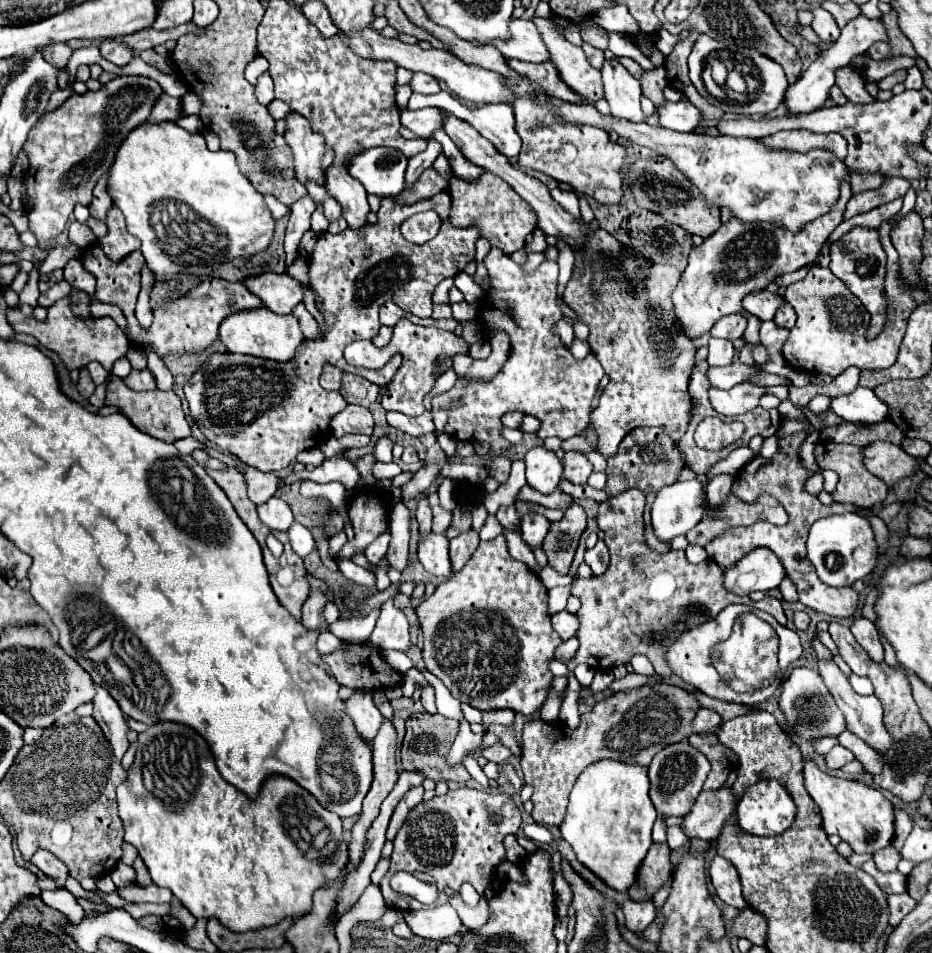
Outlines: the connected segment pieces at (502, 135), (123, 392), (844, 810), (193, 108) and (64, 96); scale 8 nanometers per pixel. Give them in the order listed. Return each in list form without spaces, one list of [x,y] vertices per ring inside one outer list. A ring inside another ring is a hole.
[[[440,91],[440,93],[436,93],[436,95],[416,95],[416,93],[414,93],[414,95],[410,97],[410,101],[408,101],[407,108],[420,109],[420,107],[430,107],[430,105],[442,107],[442,109],[450,111],[452,115],[456,115],[458,119],[464,119],[466,123],[470,123],[482,137],[486,137],[488,141],[492,141],[492,145],[494,145],[502,155],[506,155],[508,159],[518,157],[522,141],[520,141],[520,137],[518,137],[518,133],[516,133],[516,129],[514,129],[514,111],[512,111],[510,105],[484,105],[484,107],[480,107],[480,109],[466,109],[466,107],[464,107],[458,99],[454,99],[450,93]]]
[[[112,377],[110,385],[108,385],[108,393],[106,393],[106,405],[116,405],[122,409],[122,413],[132,421],[132,425],[136,425],[136,429],[144,431],[150,437],[162,439],[166,443],[174,443],[176,439],[184,439],[191,435],[191,425],[188,425],[182,407],[180,407],[180,397],[174,391],[144,391],[144,393],[136,393],[132,389],[128,389],[124,385],[124,381],[120,377]]]
[[[806,759],[804,763],[804,785],[820,807],[822,827],[828,835],[838,833],[854,849],[854,853],[874,853],[890,845],[894,835],[892,803],[878,789],[872,789],[862,781],[832,777],[820,771],[812,759]]]
[[[188,91],[188,93],[182,97],[182,111],[184,111],[184,115],[196,115],[200,109],[202,109],[200,97],[196,97],[196,93]]]
[[[68,87],[58,88],[50,96],[44,114],[60,107],[72,94],[73,94],[73,90]]]

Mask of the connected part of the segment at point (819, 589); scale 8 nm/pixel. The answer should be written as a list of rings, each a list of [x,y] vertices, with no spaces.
[[[798,431],[798,433],[790,435],[790,437],[780,439],[780,449],[774,453],[774,457],[770,457],[770,459],[764,459],[760,455],[754,457],[736,475],[736,481],[732,485],[732,493],[736,497],[744,499],[744,501],[750,501],[750,503],[754,503],[762,493],[768,493],[768,495],[776,497],[778,503],[786,509],[790,521],[786,525],[772,525],[768,521],[756,521],[750,527],[728,529],[722,537],[716,537],[714,541],[710,541],[706,545],[706,551],[708,551],[708,557],[712,561],[716,561],[720,567],[728,567],[728,565],[736,563],[740,559],[740,555],[746,555],[750,549],[754,549],[754,547],[768,547],[768,549],[772,549],[776,553],[776,557],[780,559],[780,563],[786,569],[786,575],[796,585],[796,589],[798,589],[798,601],[800,603],[804,603],[806,607],[810,607],[814,611],[826,613],[830,617],[850,617],[854,613],[856,605],[858,605],[856,591],[850,589],[850,587],[848,589],[832,589],[832,587],[824,585],[818,579],[814,567],[806,559],[806,537],[808,537],[812,521],[816,521],[820,517],[826,517],[826,515],[832,515],[832,513],[856,511],[856,507],[852,507],[852,505],[840,505],[840,503],[832,503],[830,507],[822,505],[814,495],[810,495],[804,489],[806,477],[812,475],[808,469],[802,467],[800,457],[798,457],[798,447],[804,441],[804,437],[806,437],[806,433]]]

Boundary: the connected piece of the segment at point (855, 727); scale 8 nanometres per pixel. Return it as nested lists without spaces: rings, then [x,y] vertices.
[[[818,661],[818,667],[820,667],[820,675],[822,675],[822,679],[824,679],[828,691],[832,693],[832,697],[834,697],[838,709],[840,709],[840,711],[844,713],[844,717],[846,717],[848,729],[850,729],[852,733],[856,733],[860,739],[864,739],[872,749],[886,753],[886,751],[890,749],[890,745],[892,745],[892,733],[888,733],[888,729],[886,729],[886,725],[884,725],[884,721],[882,721],[884,715],[882,715],[882,705],[880,705],[880,701],[878,701],[874,695],[870,695],[870,697],[858,695],[858,693],[850,687],[848,677],[838,669],[838,665],[836,665],[834,661]]]

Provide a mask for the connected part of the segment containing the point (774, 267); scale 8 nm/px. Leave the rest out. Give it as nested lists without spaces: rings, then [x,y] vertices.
[[[844,183],[840,201],[832,207],[832,213],[808,223],[806,229],[802,229],[798,235],[784,229],[774,229],[770,223],[744,223],[736,217],[730,217],[730,221],[712,233],[712,237],[706,237],[702,245],[690,251],[688,267],[672,293],[674,317],[682,333],[692,341],[702,337],[720,317],[740,313],[744,309],[742,299],[750,291],[764,289],[776,277],[812,263],[818,257],[820,247],[842,223],[842,213],[850,197],[852,191]]]

